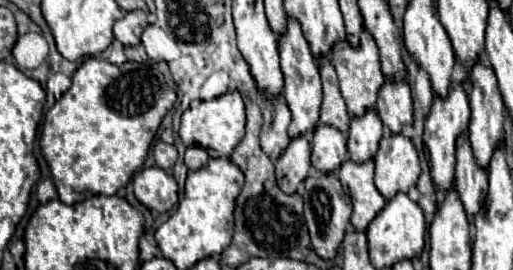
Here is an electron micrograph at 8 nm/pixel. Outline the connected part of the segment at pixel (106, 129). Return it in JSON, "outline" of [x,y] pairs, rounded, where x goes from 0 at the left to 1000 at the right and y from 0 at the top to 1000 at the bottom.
{"outline":[[[168,215],[140,281],[140,319],[121,363],[90,415],[86,481],[78,511],[82,570],[97,615],[101,667],[125,756],[148,756],[187,719],[218,726],[230,696],[246,689],[261,637],[281,615],[296,511],[324,415],[339,393],[343,341],[327,326],[320,281],[292,237],[246,230],[238,244],[214,237],[195,215]]]}

